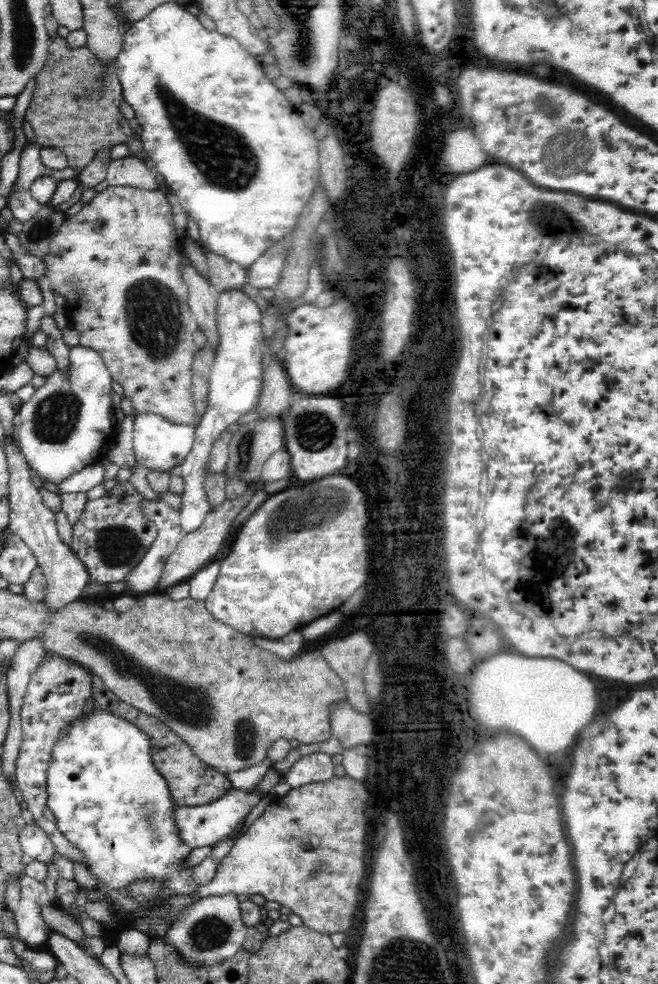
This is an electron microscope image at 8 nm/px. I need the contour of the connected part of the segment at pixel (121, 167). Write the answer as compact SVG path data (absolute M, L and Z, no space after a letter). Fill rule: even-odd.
M126 157L112 159L107 169L109 186L134 186L144 190L156 190L155 171L149 170L142 159Z

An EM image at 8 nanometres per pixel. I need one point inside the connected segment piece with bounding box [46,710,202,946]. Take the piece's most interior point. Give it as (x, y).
(109, 801)

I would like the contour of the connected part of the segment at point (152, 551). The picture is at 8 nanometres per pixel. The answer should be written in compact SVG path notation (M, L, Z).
M144 499L141 502L142 514L149 518L157 526L157 535L150 548L144 553L141 561L121 581L127 584L127 592L132 596L142 596L157 588L167 558L176 550L178 544L186 535L180 524L180 513L172 509L166 502L161 500Z

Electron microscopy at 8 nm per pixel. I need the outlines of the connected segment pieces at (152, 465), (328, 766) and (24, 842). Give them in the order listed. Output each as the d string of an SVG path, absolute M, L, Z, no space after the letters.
M160 414L137 415L133 424L132 446L137 462L149 470L167 472L178 466L192 451L195 427L185 423L170 422Z
M314 752L296 763L291 771L281 776L281 780L285 780L290 788L297 789L313 782L330 780L335 776L334 769L331 756L323 752Z
M36 824L20 830L19 841L27 860L50 863L55 846L49 836Z

